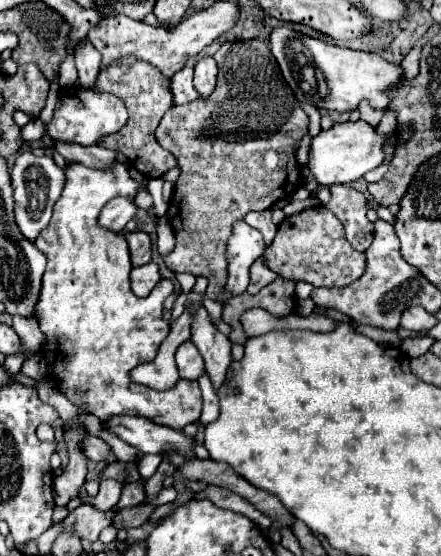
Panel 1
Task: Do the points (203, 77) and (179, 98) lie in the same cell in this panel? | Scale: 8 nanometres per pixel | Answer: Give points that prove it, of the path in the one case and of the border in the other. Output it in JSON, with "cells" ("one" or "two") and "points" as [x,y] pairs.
{"cells":"two","points":[[194,68],[193,85],[195,86],[197,95],[199,95],[199,99]]}

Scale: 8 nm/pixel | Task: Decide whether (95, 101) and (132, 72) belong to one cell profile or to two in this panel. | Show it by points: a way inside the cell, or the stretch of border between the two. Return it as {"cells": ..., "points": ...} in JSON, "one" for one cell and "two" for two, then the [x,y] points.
{"cells":"two","points":[[97,90],[113,94],[114,96],[118,96],[118,98],[122,100],[122,102],[124,102],[125,109],[128,111]]}

